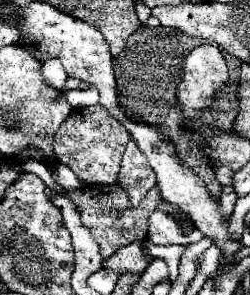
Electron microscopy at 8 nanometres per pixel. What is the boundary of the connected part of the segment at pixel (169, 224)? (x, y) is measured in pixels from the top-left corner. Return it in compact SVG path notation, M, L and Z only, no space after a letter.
M154 211L150 215L150 241L156 245L170 245L170 243L180 243L180 245L190 245L204 238L204 234L194 229L187 235L178 233L178 225L174 219L170 219L164 211Z

